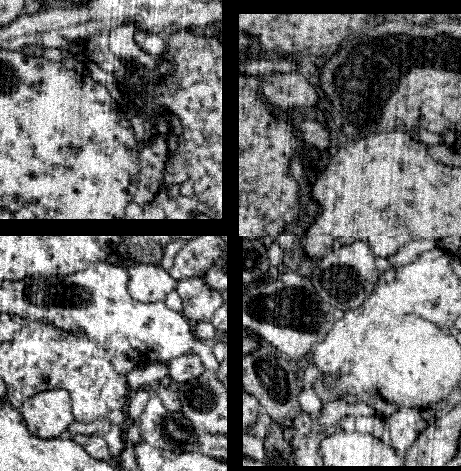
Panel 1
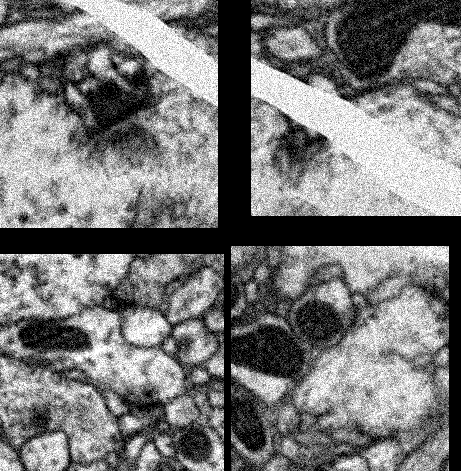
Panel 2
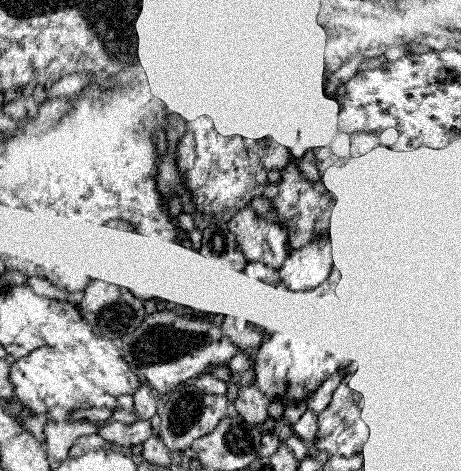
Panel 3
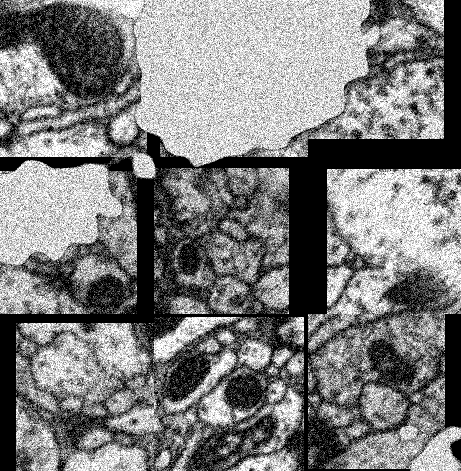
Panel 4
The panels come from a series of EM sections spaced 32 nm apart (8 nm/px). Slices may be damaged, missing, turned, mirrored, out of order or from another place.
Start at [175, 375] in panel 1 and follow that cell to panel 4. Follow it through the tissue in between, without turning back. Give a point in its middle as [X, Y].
[256, 355]

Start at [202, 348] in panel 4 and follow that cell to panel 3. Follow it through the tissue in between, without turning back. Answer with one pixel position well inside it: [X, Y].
[208, 383]

